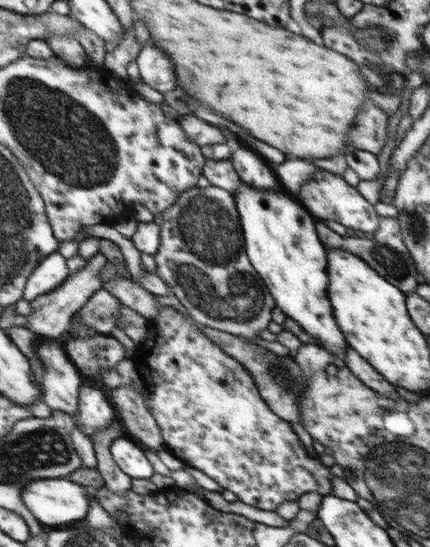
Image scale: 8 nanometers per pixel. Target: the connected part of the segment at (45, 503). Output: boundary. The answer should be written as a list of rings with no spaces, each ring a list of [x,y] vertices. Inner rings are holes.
[[[66,478],[29,481],[22,498],[32,515],[44,525],[82,523],[91,503],[87,486]]]

